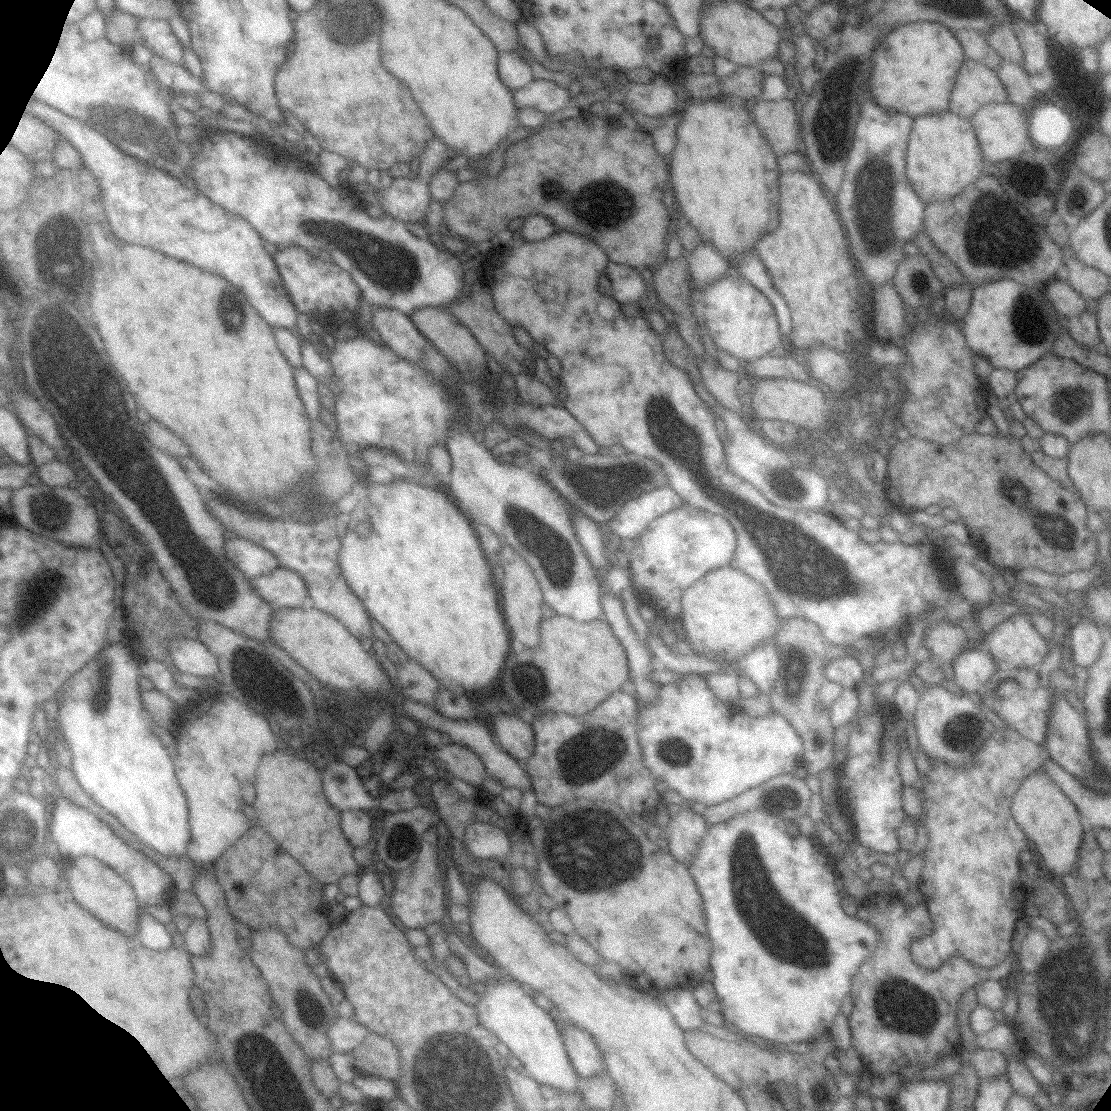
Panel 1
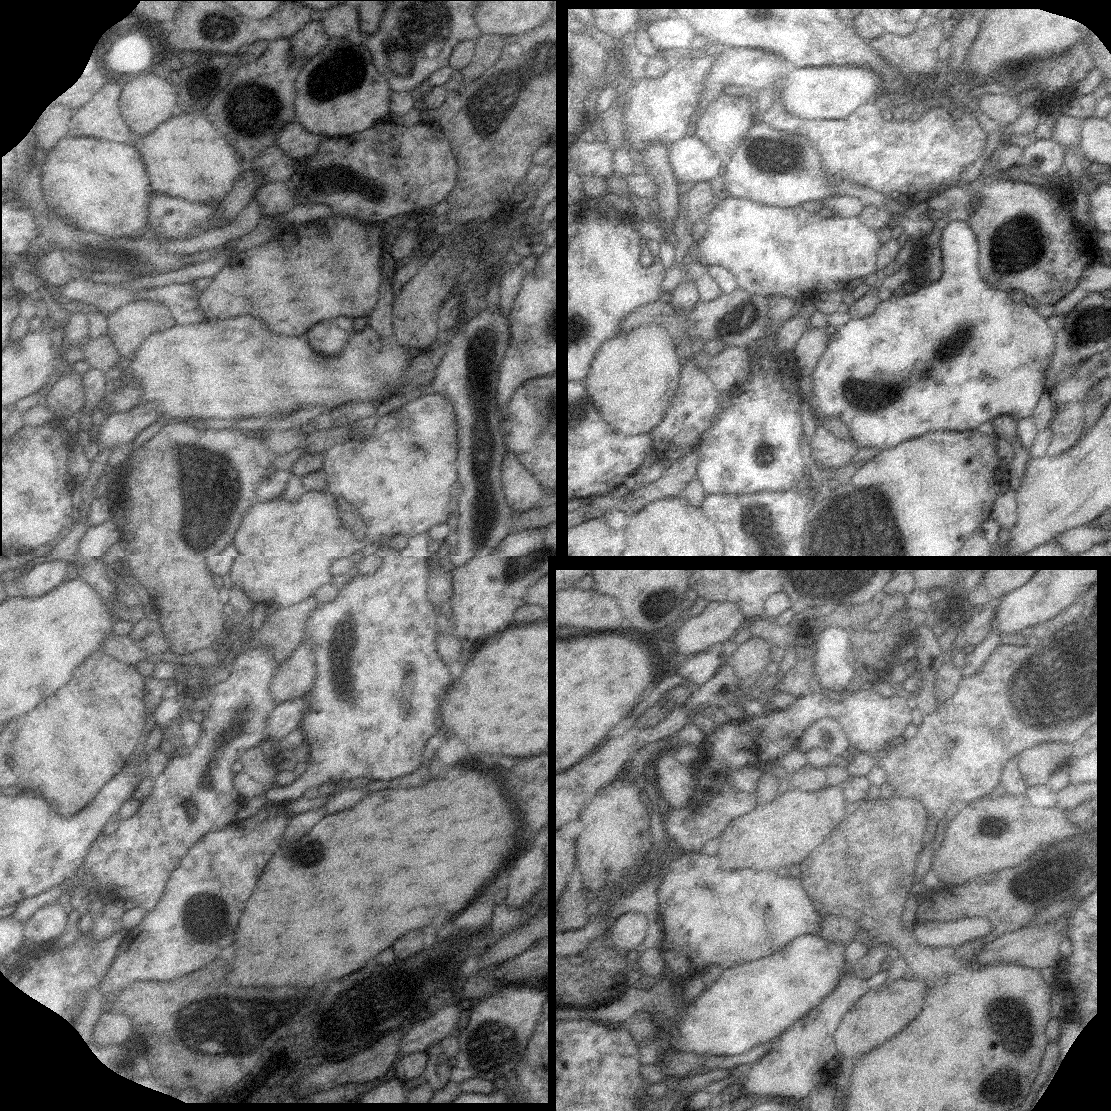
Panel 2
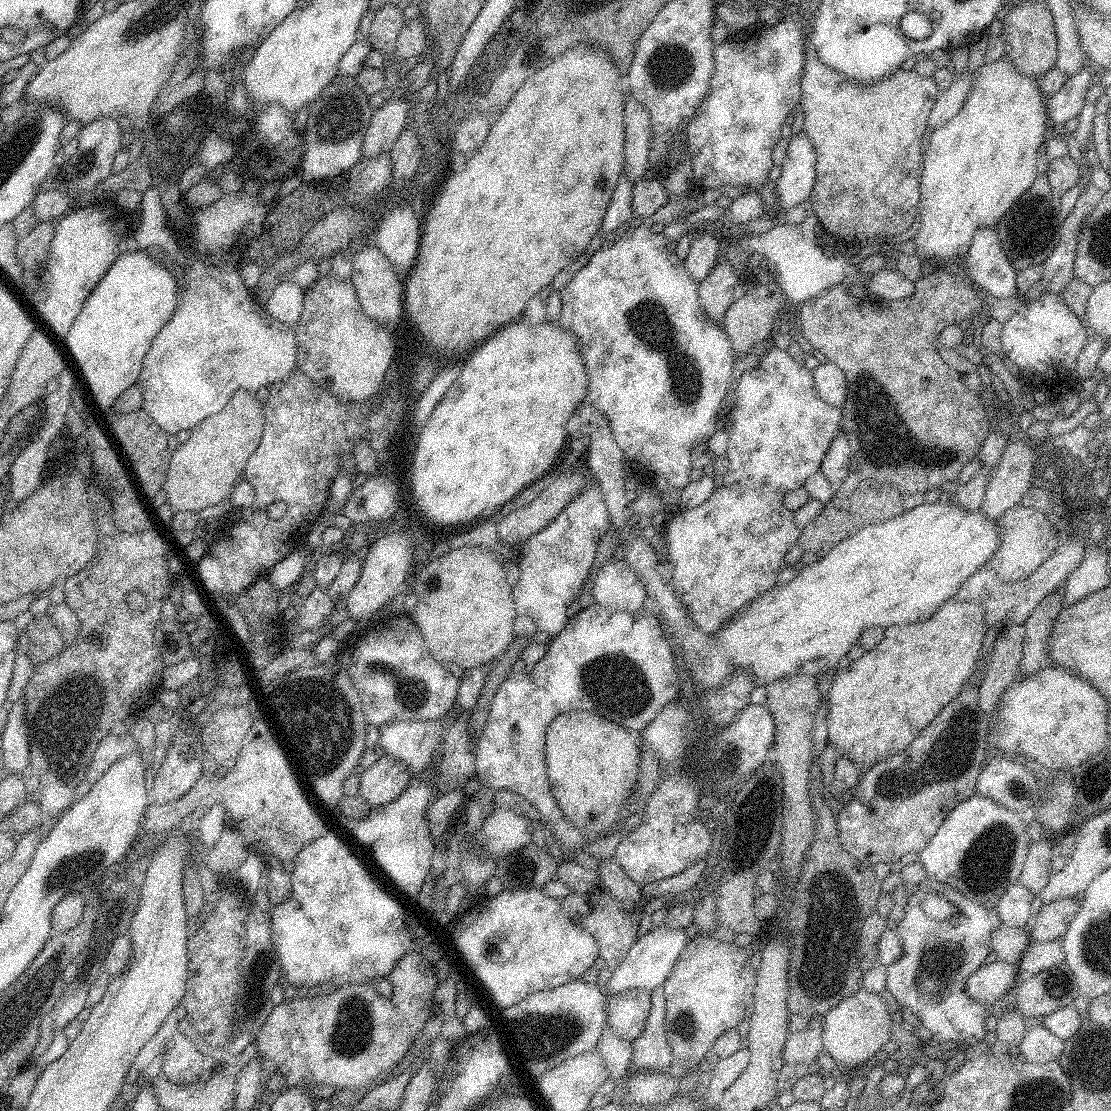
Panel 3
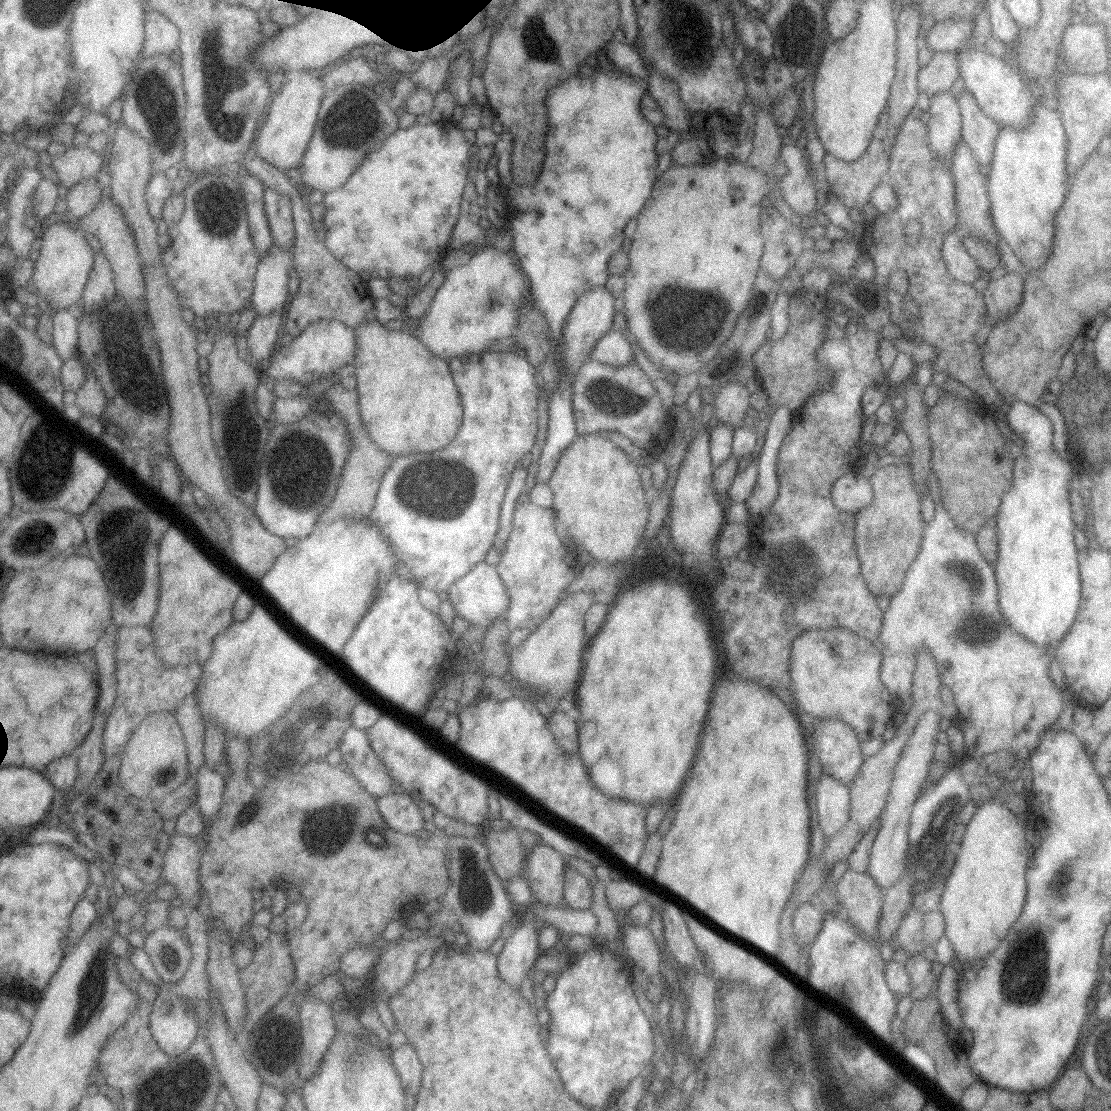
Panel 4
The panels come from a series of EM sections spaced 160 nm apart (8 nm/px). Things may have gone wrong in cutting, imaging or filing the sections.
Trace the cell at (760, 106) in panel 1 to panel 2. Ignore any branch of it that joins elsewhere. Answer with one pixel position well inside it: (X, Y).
(130, 322)

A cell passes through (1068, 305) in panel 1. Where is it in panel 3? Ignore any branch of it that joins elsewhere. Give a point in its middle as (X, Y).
(1036, 873)

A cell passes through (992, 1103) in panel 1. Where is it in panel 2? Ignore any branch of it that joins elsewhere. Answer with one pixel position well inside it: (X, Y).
(1100, 140)

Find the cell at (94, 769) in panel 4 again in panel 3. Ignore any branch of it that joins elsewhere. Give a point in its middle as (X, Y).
(1039, 625)

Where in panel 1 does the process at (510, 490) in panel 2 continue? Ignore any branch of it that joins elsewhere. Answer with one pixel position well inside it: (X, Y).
(632, 520)

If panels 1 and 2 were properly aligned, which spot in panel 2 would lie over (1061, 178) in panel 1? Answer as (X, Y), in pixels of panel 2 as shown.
(200, 36)

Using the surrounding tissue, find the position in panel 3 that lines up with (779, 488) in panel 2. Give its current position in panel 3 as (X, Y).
(399, 736)

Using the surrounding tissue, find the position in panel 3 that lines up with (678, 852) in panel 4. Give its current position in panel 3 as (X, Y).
(555, 246)

